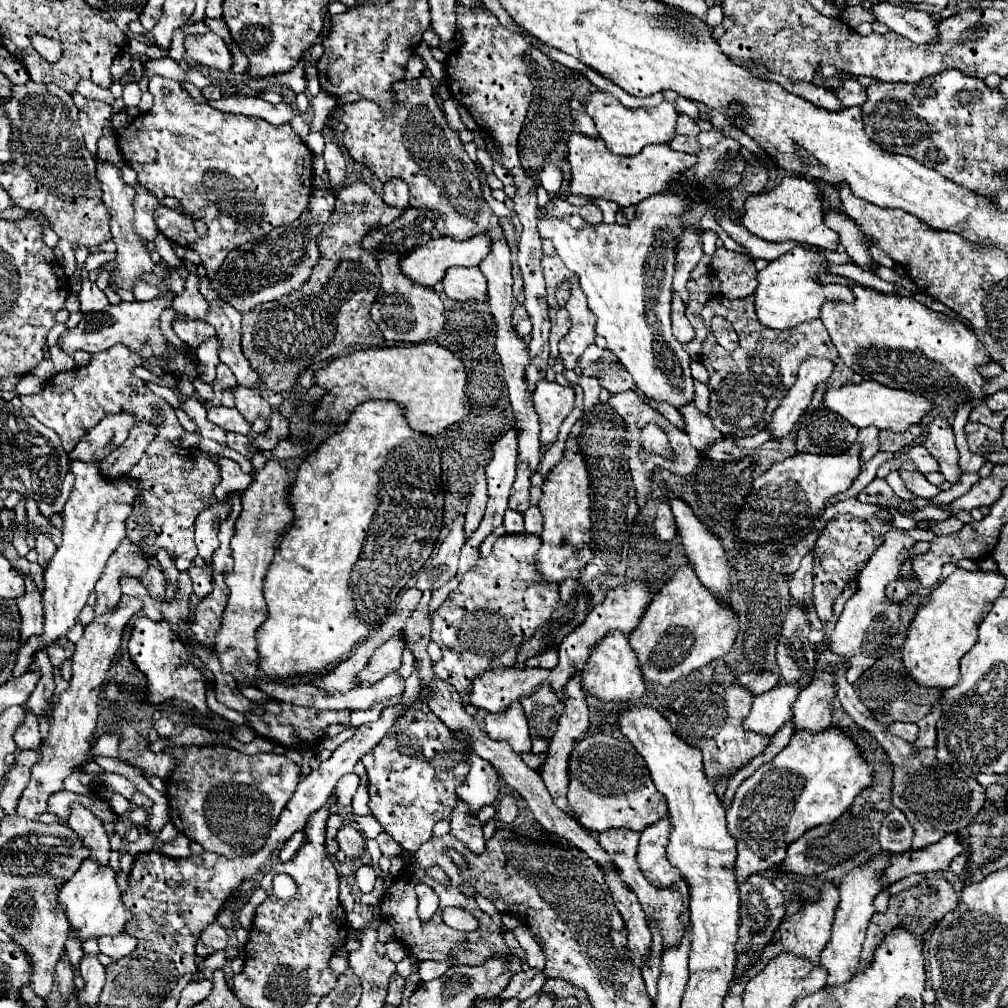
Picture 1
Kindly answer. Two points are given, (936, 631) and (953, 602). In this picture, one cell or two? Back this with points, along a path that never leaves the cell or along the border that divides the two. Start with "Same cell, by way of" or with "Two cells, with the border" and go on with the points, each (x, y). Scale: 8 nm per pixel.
Same cell, by way of (944, 608)

